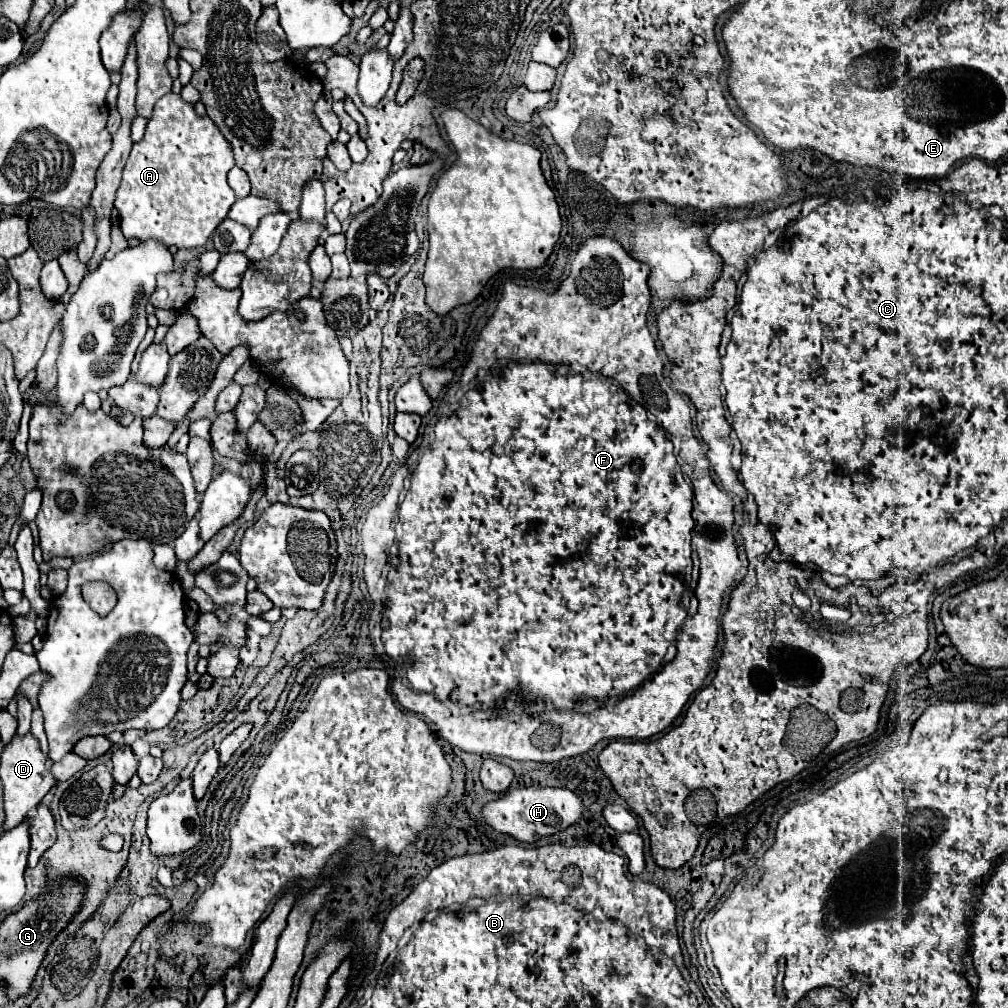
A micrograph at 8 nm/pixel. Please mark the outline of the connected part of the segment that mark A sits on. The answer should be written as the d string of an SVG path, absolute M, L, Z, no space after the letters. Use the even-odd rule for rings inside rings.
M164 95L148 121L144 139L134 143L132 153L126 161L122 183L116 193L114 207L120 211L120 229L126 239L160 239L164 245L174 245L178 249L202 247L214 229L226 219L230 205L234 205L236 195L230 189L226 175L234 167L234 153L230 141L220 133L220 129L210 121L210 117L198 117L194 105L184 103L180 95Z

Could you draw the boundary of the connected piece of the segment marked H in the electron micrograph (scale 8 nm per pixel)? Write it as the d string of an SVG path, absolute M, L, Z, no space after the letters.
M510 787L504 797L490 801L482 807L482 817L488 827L498 833L510 835L522 843L534 843L540 837L554 835L574 825L582 817L582 799L570 789L552 789L552 787Z

